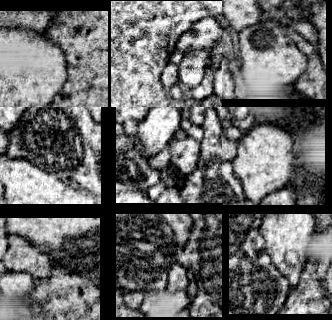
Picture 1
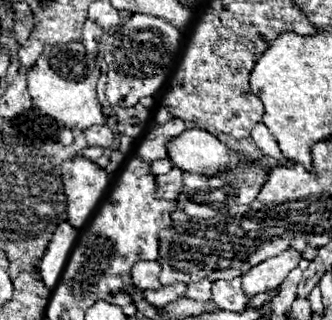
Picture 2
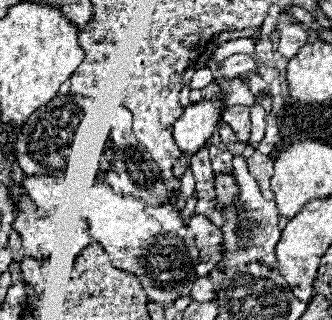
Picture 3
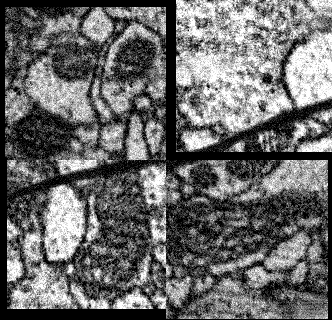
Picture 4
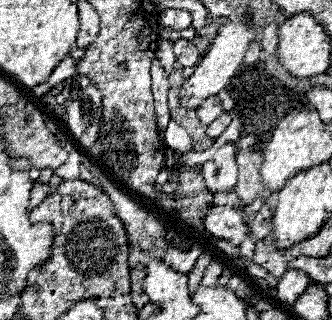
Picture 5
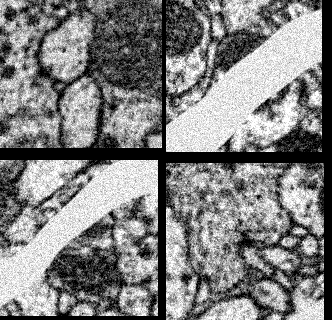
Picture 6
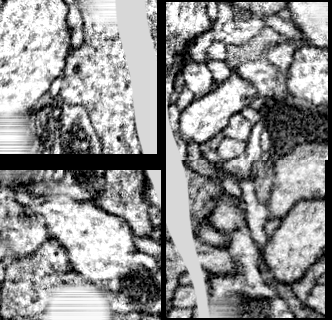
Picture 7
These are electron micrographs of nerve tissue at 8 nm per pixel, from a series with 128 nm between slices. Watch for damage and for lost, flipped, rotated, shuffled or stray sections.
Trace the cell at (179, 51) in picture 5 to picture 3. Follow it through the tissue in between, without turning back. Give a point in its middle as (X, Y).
(203, 77)

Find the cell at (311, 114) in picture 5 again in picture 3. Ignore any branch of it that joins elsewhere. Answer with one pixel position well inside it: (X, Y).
(307, 171)

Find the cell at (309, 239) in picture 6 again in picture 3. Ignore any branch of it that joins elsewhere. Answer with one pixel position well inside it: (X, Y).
(231, 68)

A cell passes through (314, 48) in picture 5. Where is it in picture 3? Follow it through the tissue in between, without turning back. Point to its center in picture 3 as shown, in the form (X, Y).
(317, 75)

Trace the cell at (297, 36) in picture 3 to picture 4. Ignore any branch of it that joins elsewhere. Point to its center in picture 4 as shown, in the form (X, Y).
(97, 26)

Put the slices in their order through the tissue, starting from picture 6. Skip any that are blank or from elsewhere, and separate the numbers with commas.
6, 2, 4, 1, 3, 7, 5

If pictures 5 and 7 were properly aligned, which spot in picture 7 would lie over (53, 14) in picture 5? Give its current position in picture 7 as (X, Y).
(54, 28)

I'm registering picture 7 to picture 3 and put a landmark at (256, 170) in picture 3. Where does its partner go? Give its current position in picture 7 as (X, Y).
(241, 175)

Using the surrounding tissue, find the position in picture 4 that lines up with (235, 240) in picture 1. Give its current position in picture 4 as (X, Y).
(106, 219)

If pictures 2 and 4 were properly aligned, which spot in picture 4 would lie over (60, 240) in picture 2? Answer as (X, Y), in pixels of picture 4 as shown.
(65, 206)

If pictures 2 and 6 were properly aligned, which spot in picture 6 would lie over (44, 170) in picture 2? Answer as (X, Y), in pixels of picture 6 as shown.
(126, 26)

